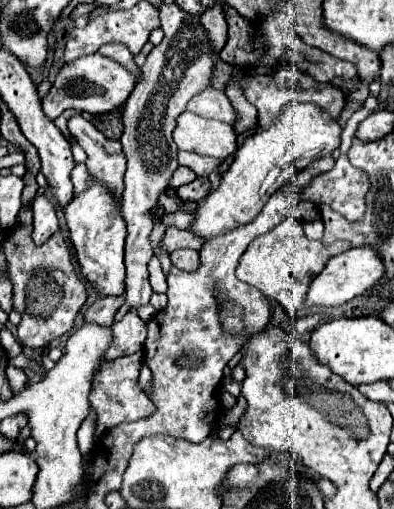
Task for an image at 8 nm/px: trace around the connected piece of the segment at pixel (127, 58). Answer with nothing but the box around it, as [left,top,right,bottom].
[99,44,141,80]

